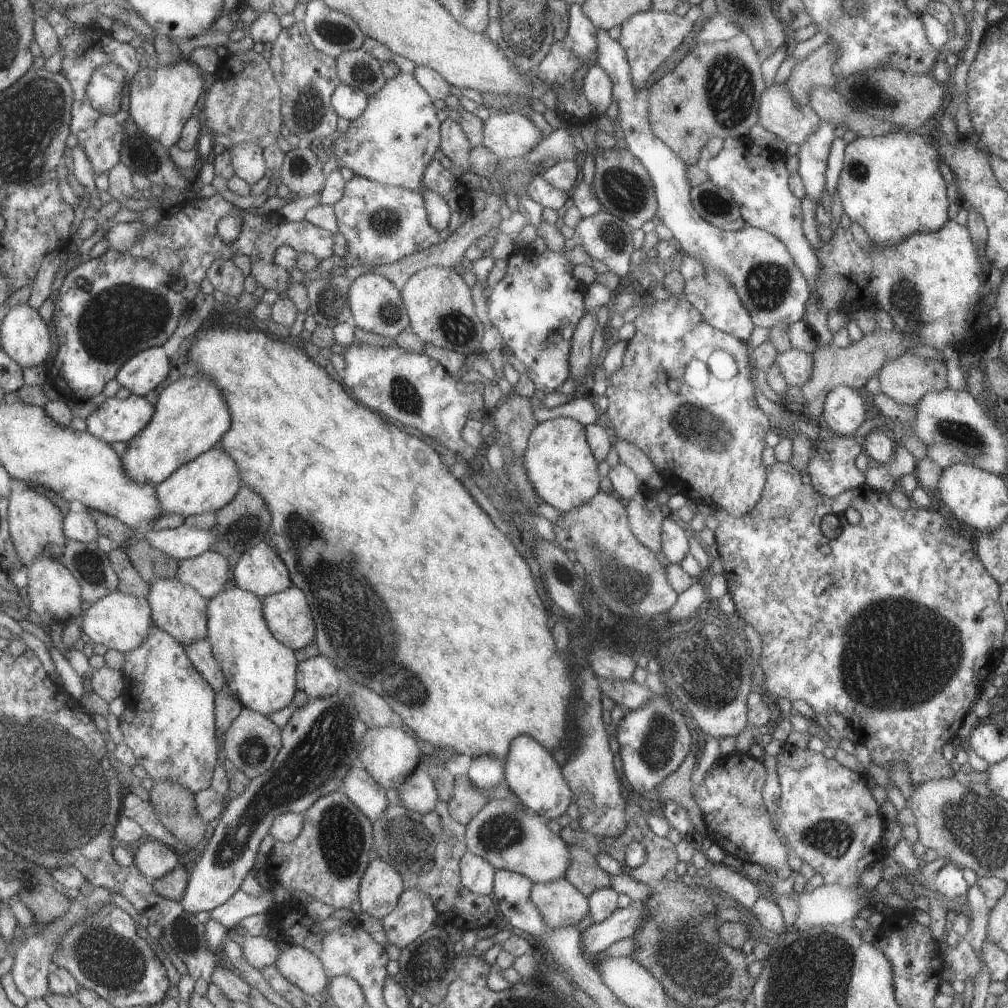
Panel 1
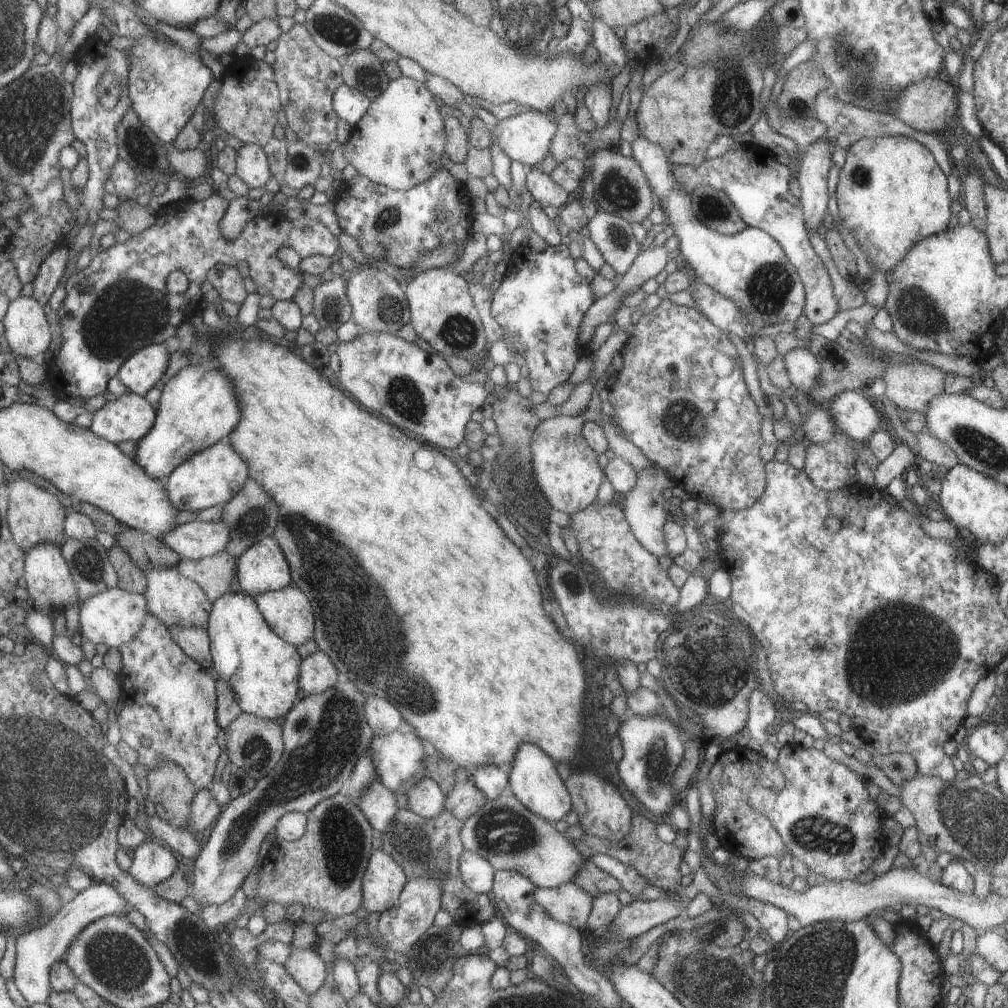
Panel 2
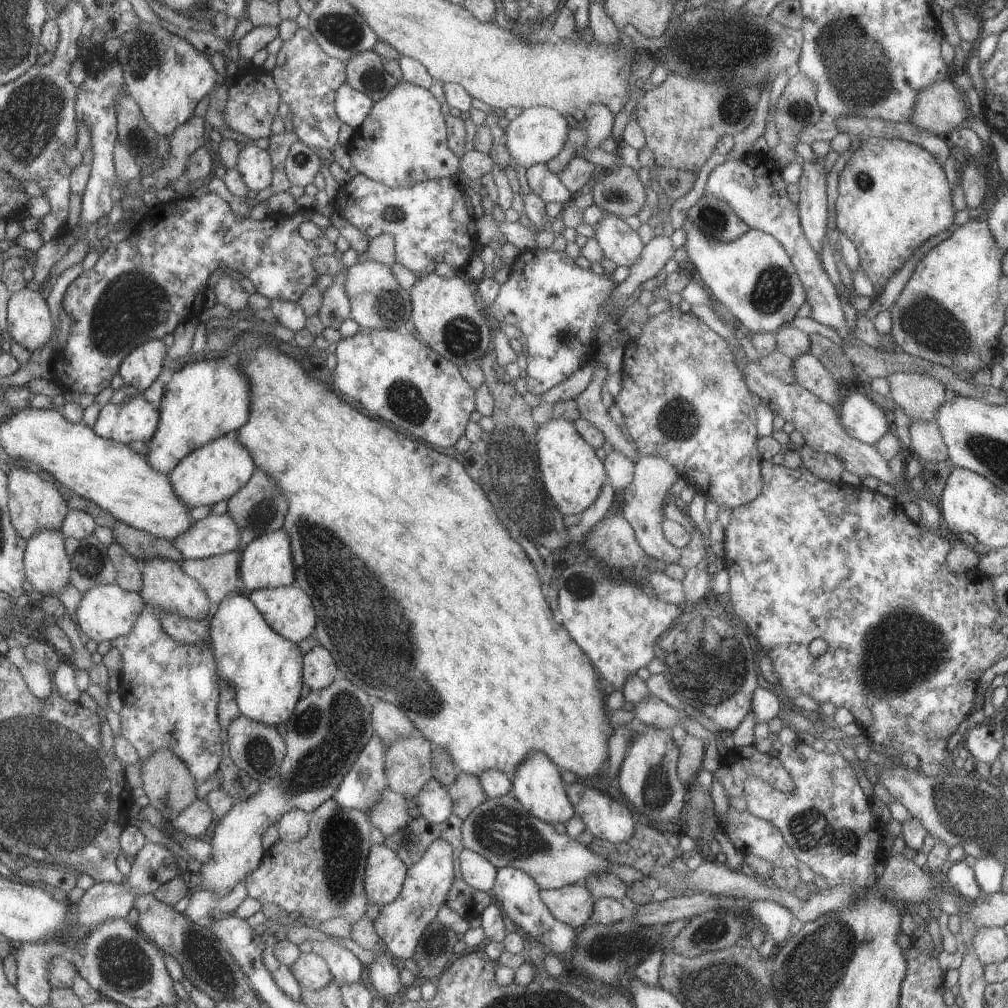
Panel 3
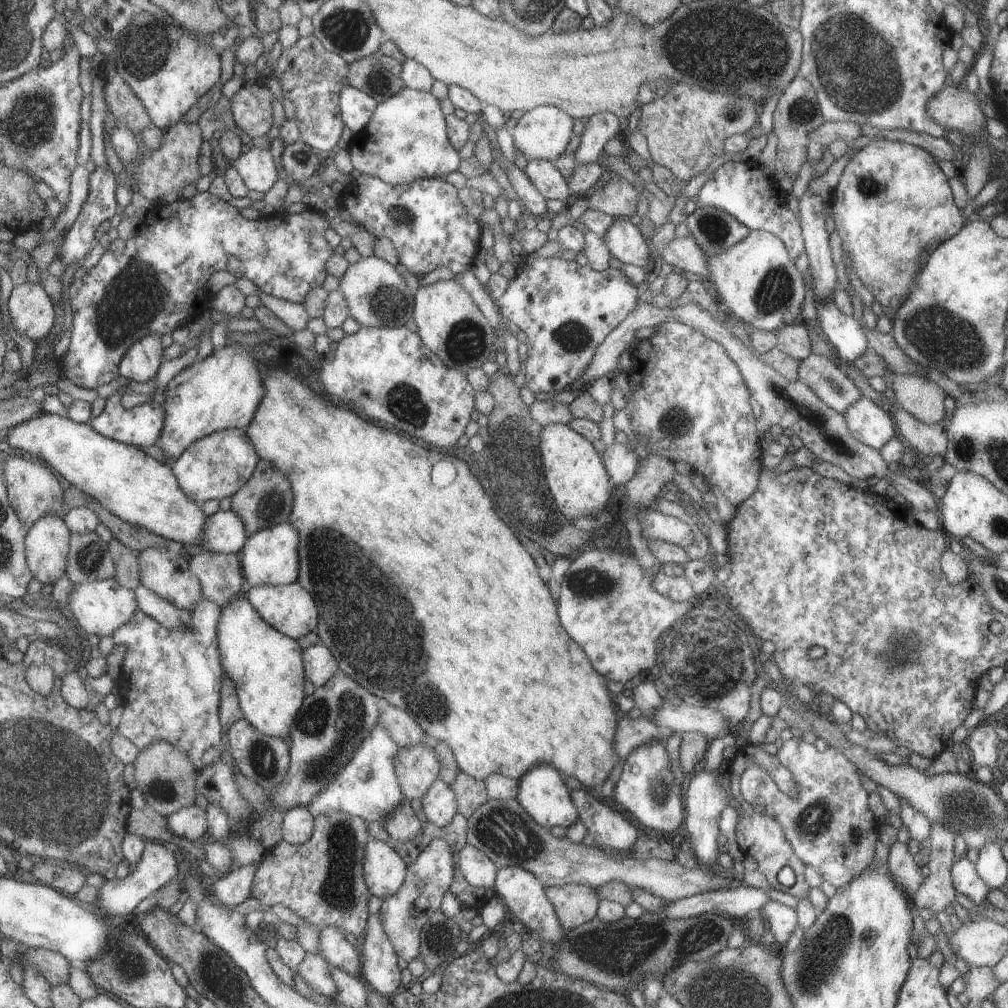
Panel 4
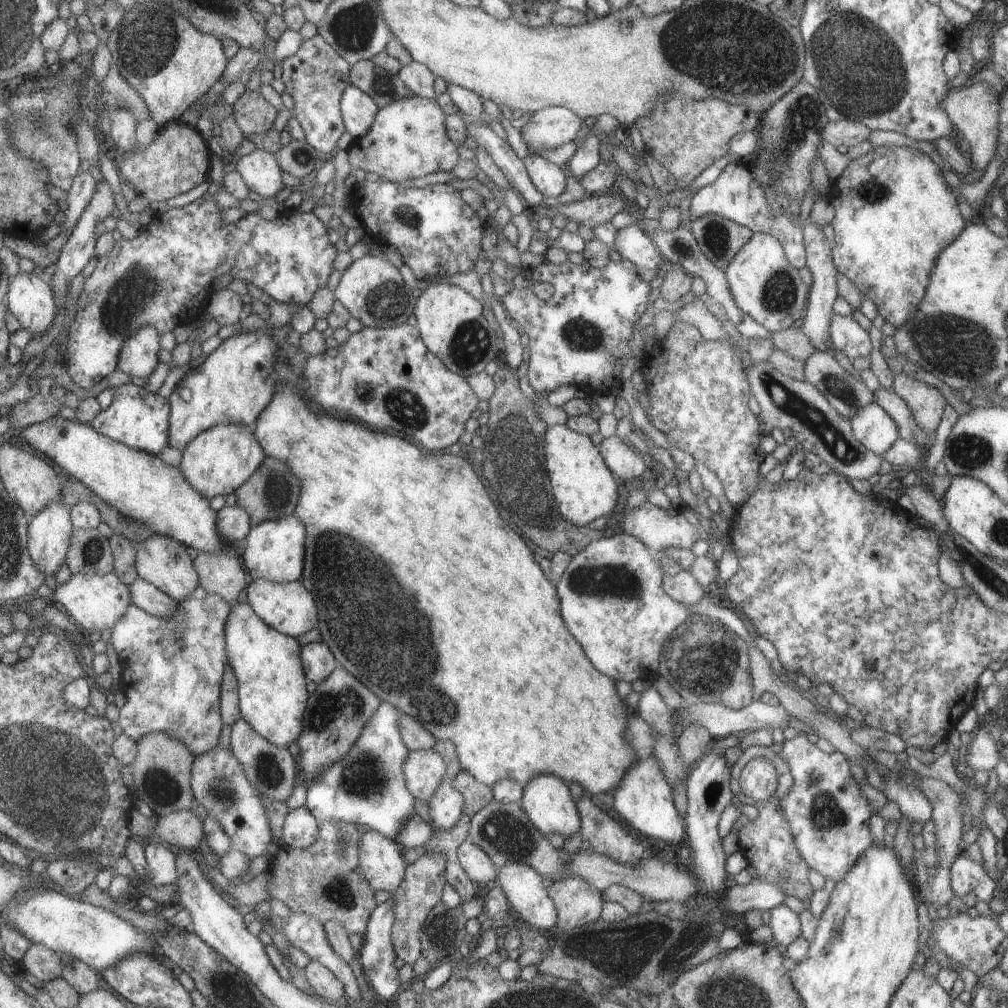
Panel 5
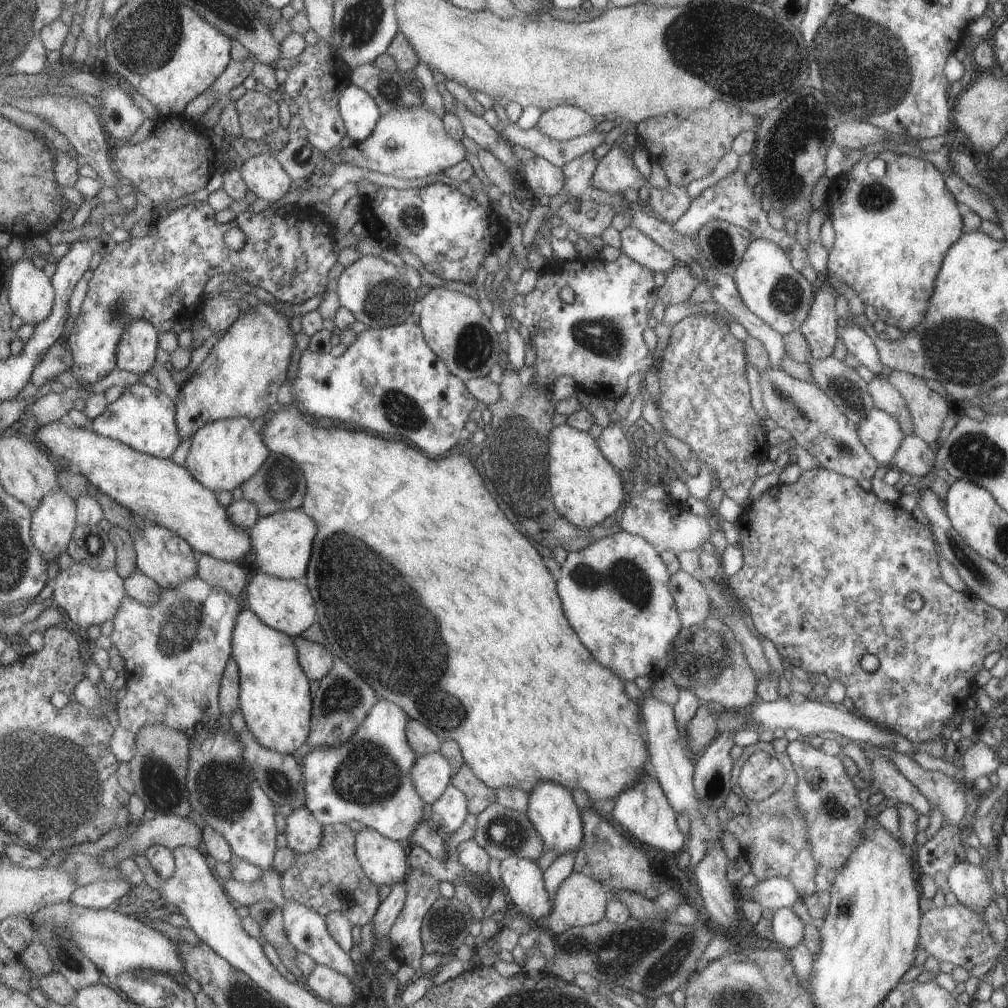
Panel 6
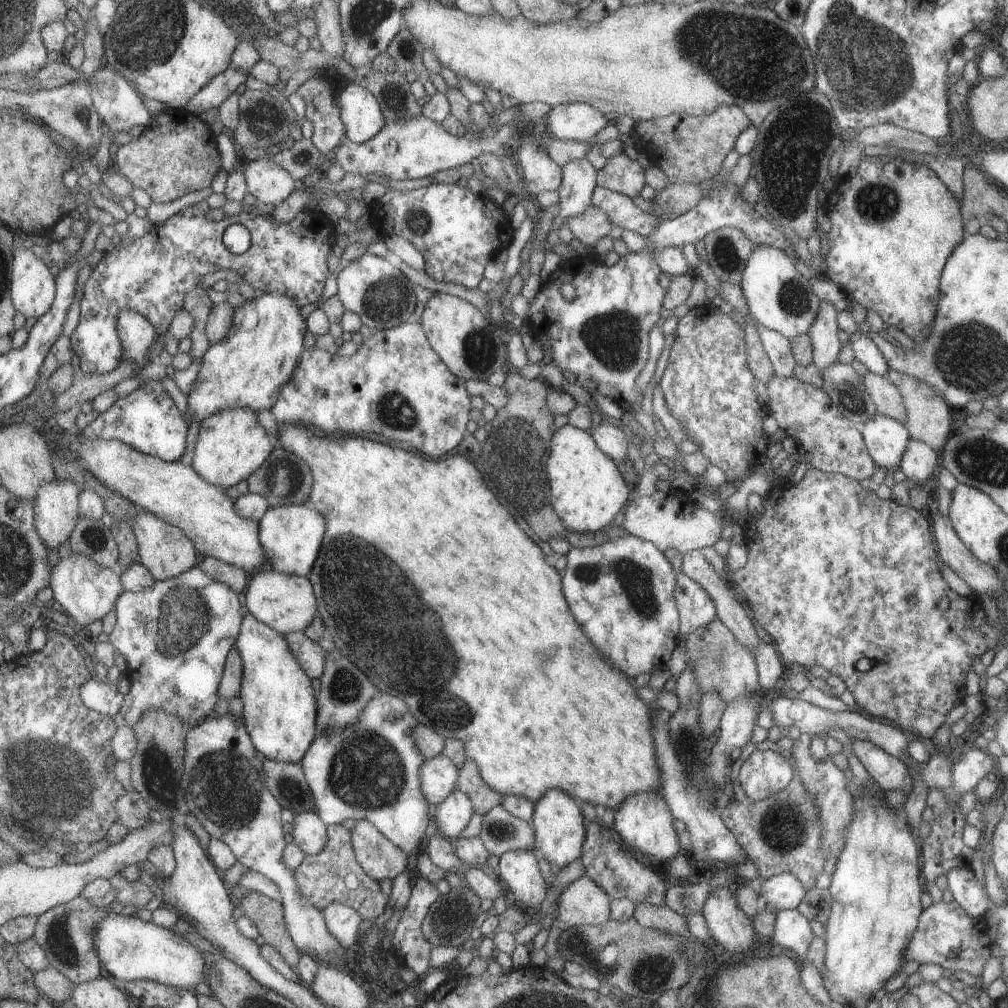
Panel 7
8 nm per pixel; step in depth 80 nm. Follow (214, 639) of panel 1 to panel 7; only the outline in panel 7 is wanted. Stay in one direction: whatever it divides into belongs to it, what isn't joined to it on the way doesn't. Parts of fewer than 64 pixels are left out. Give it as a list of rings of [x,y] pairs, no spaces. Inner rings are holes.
[[[251,614],[243,618],[239,634],[235,638],[234,648],[239,652],[243,666],[243,678],[241,678],[241,688],[238,693],[242,701],[243,724],[254,750],[265,758],[271,758],[277,762],[300,763],[316,736],[317,704],[311,688],[311,680],[293,658],[283,635],[258,622]]]

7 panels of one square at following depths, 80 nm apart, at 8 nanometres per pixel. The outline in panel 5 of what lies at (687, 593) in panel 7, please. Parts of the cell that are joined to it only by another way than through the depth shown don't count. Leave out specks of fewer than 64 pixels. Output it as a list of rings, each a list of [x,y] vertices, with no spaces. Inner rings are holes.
[[[683,569],[673,576],[663,573],[660,585],[669,598],[685,605],[697,603],[705,596],[703,587]]]

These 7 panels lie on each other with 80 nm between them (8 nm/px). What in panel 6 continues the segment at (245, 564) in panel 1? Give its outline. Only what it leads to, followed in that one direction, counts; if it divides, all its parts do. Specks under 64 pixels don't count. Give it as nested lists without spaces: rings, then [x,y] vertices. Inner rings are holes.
[[[301,509],[259,517],[248,530],[250,558],[246,564],[253,566],[256,572],[280,579],[303,580],[315,531],[314,522]]]

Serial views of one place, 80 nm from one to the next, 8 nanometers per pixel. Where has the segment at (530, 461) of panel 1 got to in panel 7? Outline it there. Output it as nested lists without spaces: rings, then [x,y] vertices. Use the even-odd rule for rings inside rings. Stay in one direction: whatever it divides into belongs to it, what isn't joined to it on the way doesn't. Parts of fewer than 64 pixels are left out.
[[[568,424],[557,429],[551,436],[544,468],[549,482],[549,504],[567,532],[585,534],[604,529],[629,500],[630,491],[617,464],[597,448],[587,431]]]

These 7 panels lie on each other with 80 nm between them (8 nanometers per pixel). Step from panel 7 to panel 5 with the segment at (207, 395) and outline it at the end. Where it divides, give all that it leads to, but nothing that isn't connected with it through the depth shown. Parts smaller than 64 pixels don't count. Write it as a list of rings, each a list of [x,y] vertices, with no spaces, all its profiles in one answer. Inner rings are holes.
[[[255,330],[238,336],[232,336],[215,348],[202,364],[188,370],[176,382],[172,393],[167,396],[170,406],[168,418],[168,446],[183,450],[185,445],[200,432],[217,425],[245,425],[251,427],[258,414],[271,400],[274,382],[277,381],[273,364],[275,361],[276,343],[270,338],[270,330]]]

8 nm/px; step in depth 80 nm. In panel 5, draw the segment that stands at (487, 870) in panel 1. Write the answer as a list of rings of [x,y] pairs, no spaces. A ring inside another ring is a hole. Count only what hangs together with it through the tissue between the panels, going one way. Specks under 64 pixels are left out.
[[[469,837],[465,838],[457,847],[456,858],[463,868],[466,877],[477,884],[492,884],[496,877],[497,868],[491,859],[478,846],[475,846]]]

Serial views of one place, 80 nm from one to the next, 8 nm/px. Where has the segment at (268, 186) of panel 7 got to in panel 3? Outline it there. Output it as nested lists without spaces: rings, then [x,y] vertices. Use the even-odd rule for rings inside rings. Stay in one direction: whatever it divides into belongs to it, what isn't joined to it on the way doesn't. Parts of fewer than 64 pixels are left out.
[[[251,142],[238,152],[235,169],[248,190],[259,192],[271,184],[272,164],[269,155]]]

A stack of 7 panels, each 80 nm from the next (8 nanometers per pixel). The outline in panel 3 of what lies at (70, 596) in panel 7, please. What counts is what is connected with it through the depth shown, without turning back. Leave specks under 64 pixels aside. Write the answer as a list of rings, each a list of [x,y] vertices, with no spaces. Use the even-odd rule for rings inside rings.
[[[115,583],[110,585],[92,586],[91,589],[81,593],[81,599],[75,614],[71,617],[87,638],[95,642],[111,642],[117,637],[129,634],[132,624],[145,606],[139,593],[129,592],[119,588]]]

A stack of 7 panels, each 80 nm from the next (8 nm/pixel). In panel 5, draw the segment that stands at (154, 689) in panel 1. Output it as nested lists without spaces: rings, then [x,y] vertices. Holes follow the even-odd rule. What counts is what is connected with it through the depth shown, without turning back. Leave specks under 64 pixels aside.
[[[197,585],[190,593],[189,596],[181,601],[176,602],[178,609],[174,613],[164,618],[159,618],[150,614],[147,614],[144,610],[138,609],[135,605],[130,604],[120,619],[115,621],[115,624],[110,628],[111,630],[111,644],[113,645],[114,651],[117,653],[118,659],[120,660],[120,666],[122,672],[117,678],[120,683],[120,691],[125,696],[125,703],[121,708],[118,708],[117,723],[121,728],[122,733],[125,736],[133,739],[133,742],[140,741],[144,735],[150,732],[162,732],[169,735],[171,738],[177,739],[182,742],[187,750],[195,757],[202,755],[203,753],[213,750],[214,747],[218,746],[218,738],[220,735],[220,728],[222,720],[219,714],[219,699],[220,699],[220,686],[222,681],[222,674],[226,665],[226,654],[224,645],[224,622],[227,618],[230,605],[228,602],[216,594],[208,593]]]

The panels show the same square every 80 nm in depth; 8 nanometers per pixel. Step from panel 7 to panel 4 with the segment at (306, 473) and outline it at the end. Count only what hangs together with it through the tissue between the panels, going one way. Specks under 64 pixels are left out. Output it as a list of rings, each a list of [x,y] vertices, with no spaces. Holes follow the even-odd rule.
[[[259,459],[249,480],[244,482],[230,498],[230,509],[241,519],[245,536],[250,537],[258,530],[287,522],[293,493],[289,481],[281,476],[281,472],[278,473],[268,462]]]

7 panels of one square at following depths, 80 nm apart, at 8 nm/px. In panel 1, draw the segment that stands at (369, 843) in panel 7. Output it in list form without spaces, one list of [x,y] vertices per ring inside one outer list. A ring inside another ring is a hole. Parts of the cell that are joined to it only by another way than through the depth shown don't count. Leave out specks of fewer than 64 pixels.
[[[372,856],[358,886],[362,914],[382,920],[395,908],[404,886],[396,870],[383,859]]]

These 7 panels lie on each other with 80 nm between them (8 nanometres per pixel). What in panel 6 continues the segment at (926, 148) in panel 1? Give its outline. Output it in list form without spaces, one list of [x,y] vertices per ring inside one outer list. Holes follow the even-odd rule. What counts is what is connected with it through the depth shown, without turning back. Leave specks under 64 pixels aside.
[[[891,151],[883,153],[867,153],[861,155],[849,169],[842,175],[830,181],[826,191],[825,202],[829,210],[829,218],[834,230],[834,241],[827,257],[827,275],[833,274],[839,281],[845,283],[845,287],[851,288],[858,295],[864,305],[873,306],[878,320],[885,325],[893,325],[902,333],[906,333],[913,325],[923,320],[926,311],[926,304],[935,286],[934,278],[939,270],[942,258],[946,250],[961,236],[965,227],[961,222],[962,216],[957,211],[957,201],[953,198],[949,189],[945,186],[944,178],[939,170],[930,162],[910,155],[896,154]]]

